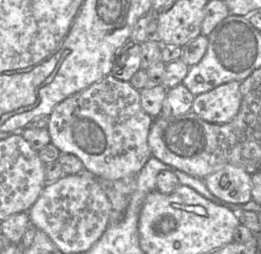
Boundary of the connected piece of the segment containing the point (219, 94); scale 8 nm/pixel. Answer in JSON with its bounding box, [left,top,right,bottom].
[191,81,241,124]

